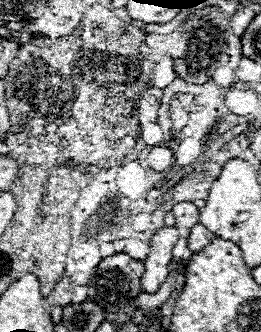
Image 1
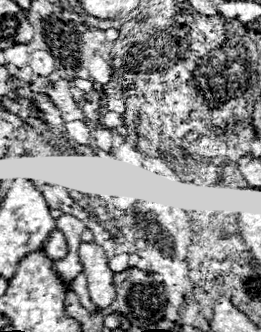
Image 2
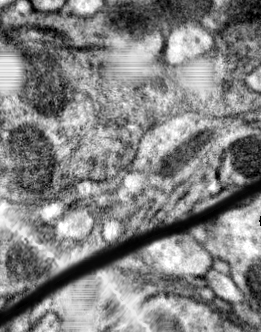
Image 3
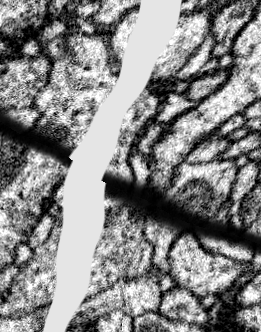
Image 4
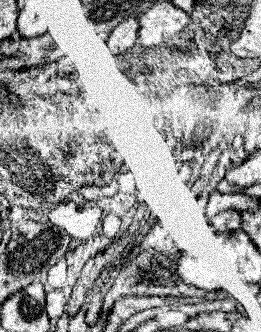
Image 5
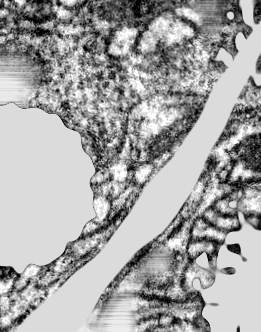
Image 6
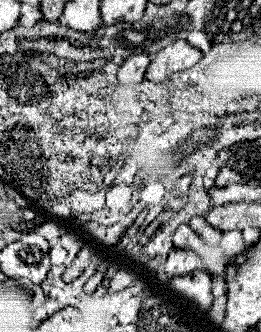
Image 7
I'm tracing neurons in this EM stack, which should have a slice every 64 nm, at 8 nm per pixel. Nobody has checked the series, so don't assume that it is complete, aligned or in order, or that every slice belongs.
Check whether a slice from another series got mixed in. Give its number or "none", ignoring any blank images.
4

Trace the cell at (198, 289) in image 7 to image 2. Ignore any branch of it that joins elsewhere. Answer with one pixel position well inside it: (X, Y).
(22, 219)

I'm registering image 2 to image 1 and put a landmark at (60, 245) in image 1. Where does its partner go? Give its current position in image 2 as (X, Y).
(196, 262)

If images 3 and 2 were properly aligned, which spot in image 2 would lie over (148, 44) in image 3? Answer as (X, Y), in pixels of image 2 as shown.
(254, 173)

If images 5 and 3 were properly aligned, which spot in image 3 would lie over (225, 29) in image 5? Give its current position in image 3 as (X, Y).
(247, 58)

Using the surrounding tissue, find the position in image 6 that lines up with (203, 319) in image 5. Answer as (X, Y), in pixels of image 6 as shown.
(179, 327)

